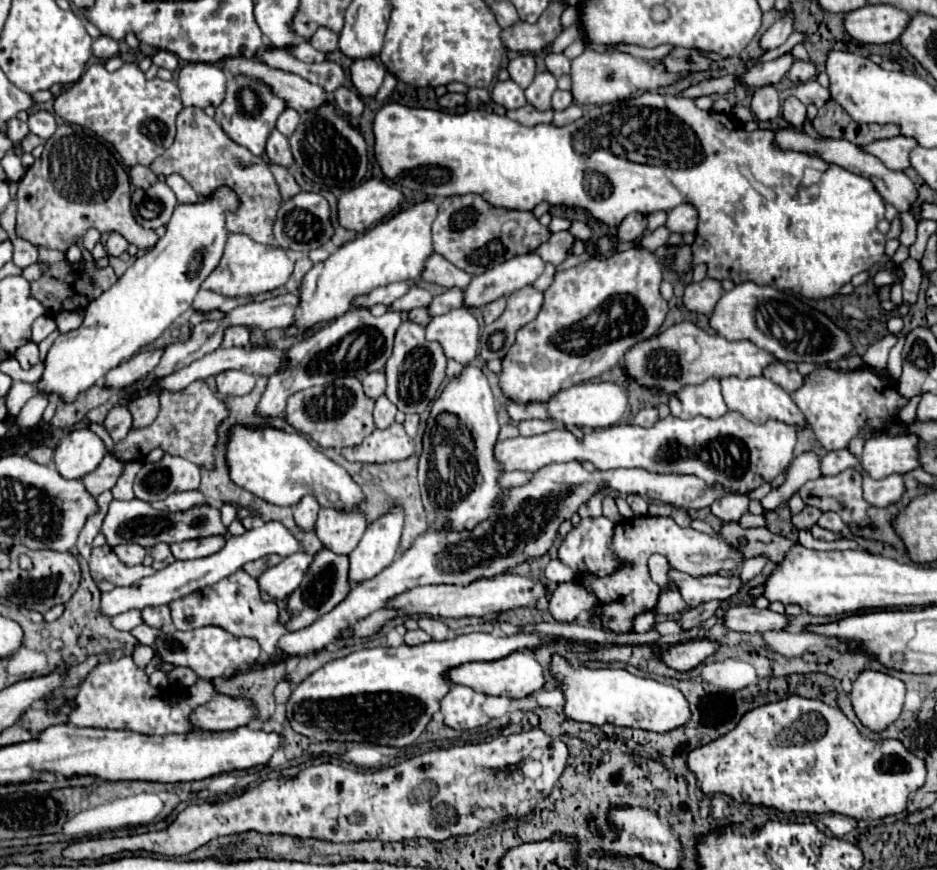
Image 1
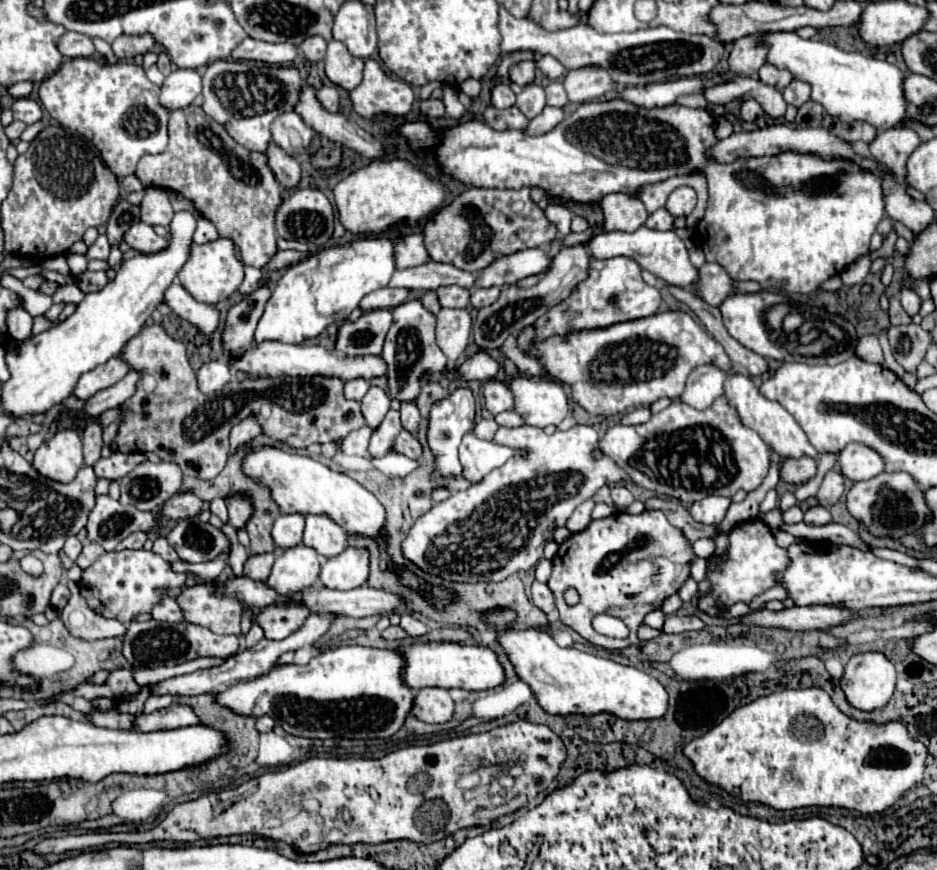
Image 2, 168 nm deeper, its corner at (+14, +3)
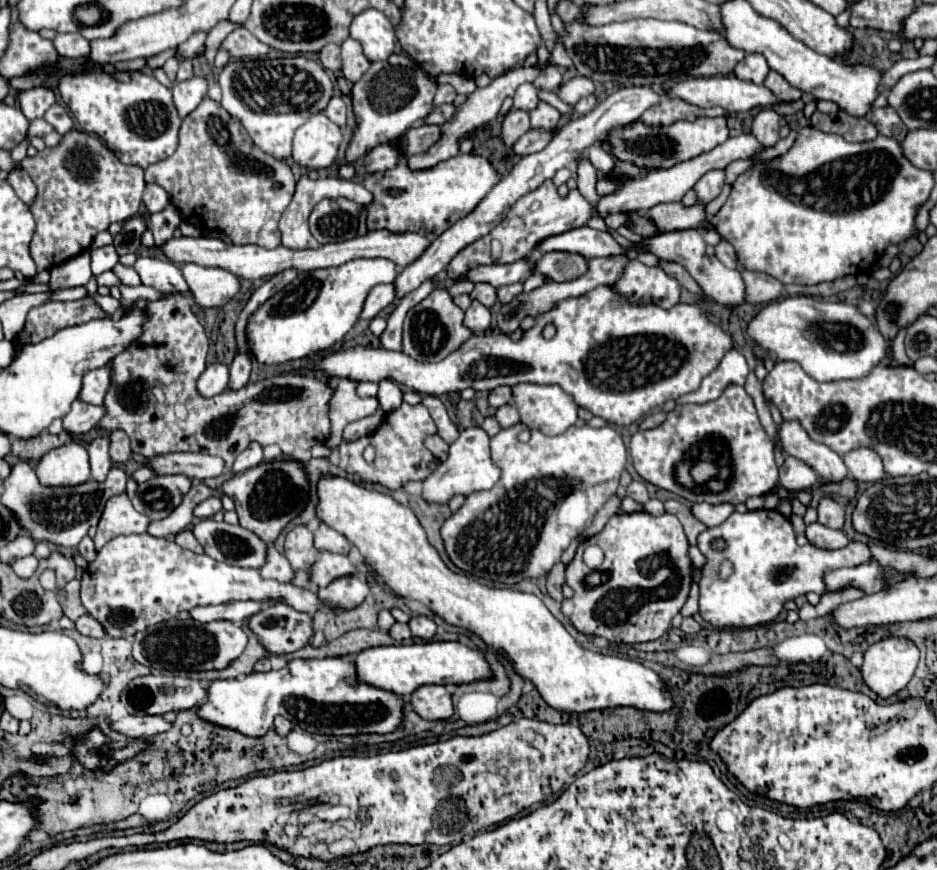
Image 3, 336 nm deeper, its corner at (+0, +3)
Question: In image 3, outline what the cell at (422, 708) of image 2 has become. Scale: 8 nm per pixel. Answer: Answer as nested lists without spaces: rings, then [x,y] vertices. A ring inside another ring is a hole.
[[[424,685],[424,687],[416,689],[410,697],[410,703],[412,703],[414,711],[428,721],[448,719],[454,713],[452,695],[442,685]]]

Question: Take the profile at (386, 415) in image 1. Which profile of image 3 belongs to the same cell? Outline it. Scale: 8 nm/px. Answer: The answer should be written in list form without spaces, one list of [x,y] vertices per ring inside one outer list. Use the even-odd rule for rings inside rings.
[[[384,379],[384,381],[380,381],[380,389],[378,389],[376,399],[378,399],[380,409],[384,413],[396,411],[396,407],[400,407],[400,403],[402,403],[402,389],[400,389],[400,385],[396,381]]]

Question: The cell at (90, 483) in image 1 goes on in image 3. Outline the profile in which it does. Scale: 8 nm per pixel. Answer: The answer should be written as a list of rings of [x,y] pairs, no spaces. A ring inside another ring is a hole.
[[[168,453],[156,455],[148,459],[148,467],[158,475],[174,475],[182,473],[190,479],[210,479],[224,473],[224,461],[220,457],[204,455],[204,453]]]

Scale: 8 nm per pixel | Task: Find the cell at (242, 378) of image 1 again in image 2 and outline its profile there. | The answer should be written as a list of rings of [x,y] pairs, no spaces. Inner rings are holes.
[[[226,359],[210,361],[208,365],[202,365],[198,369],[198,389],[202,393],[214,393],[214,391],[218,391],[230,379],[232,379],[232,371],[230,371],[230,365],[226,363]]]

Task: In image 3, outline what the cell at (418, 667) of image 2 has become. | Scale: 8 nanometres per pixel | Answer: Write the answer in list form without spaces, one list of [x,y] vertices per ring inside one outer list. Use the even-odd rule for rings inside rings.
[[[428,641],[414,645],[372,647],[358,653],[354,665],[362,683],[398,693],[402,697],[410,697],[412,691],[422,685],[462,685],[494,677],[488,659],[476,649],[470,649],[468,645],[462,645],[458,641]]]

